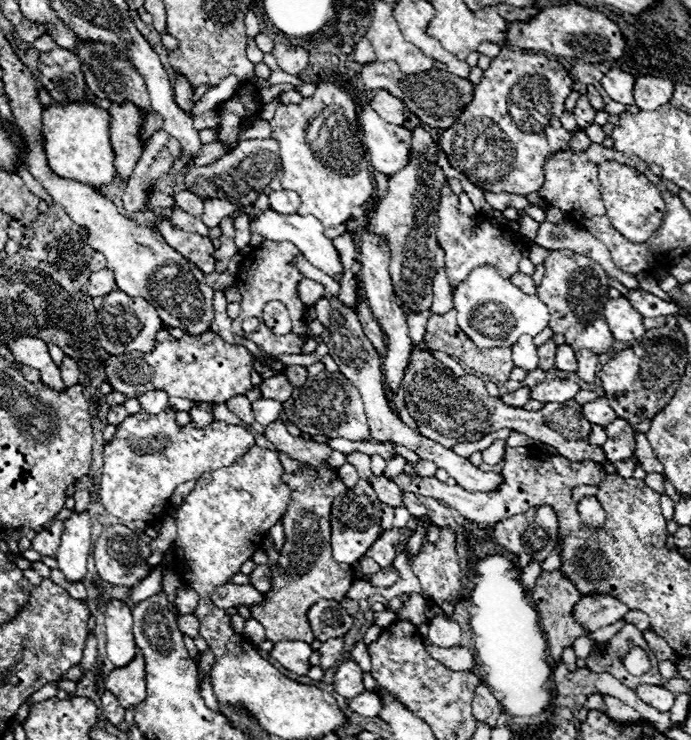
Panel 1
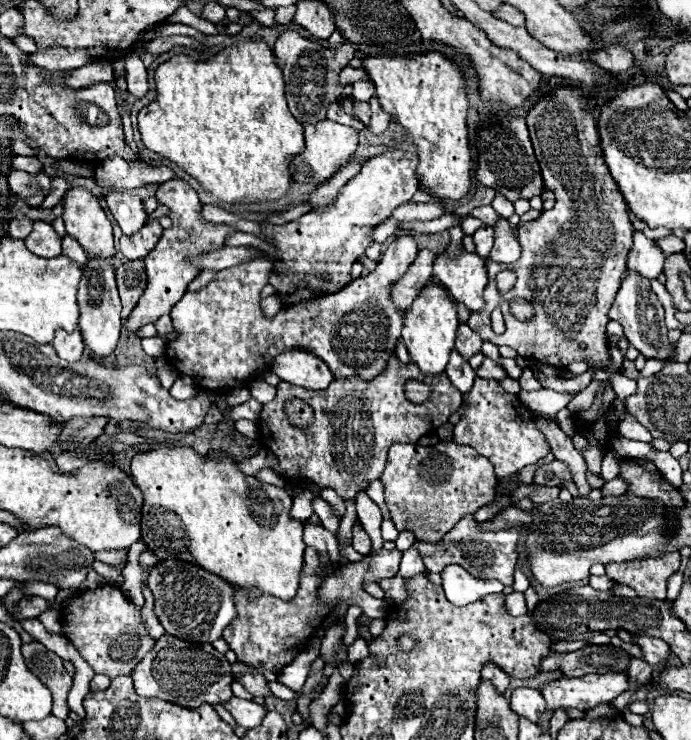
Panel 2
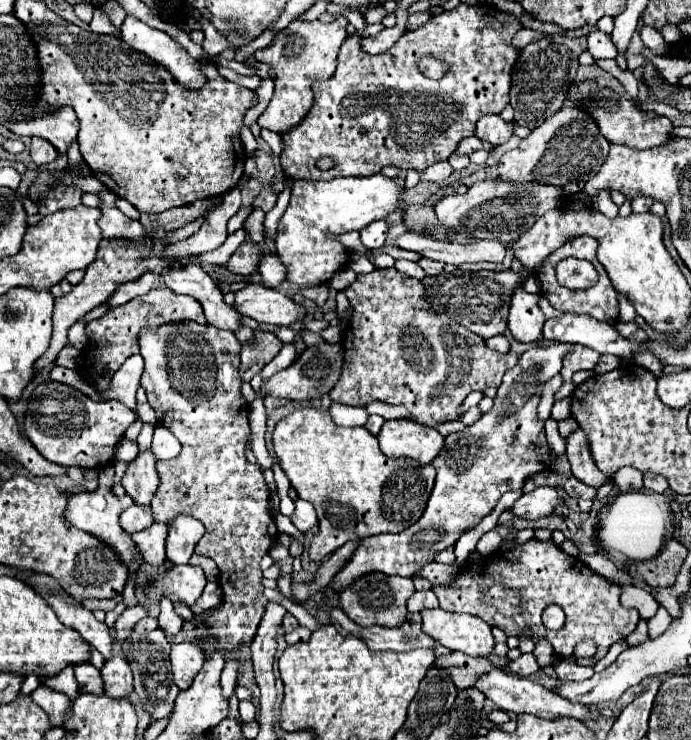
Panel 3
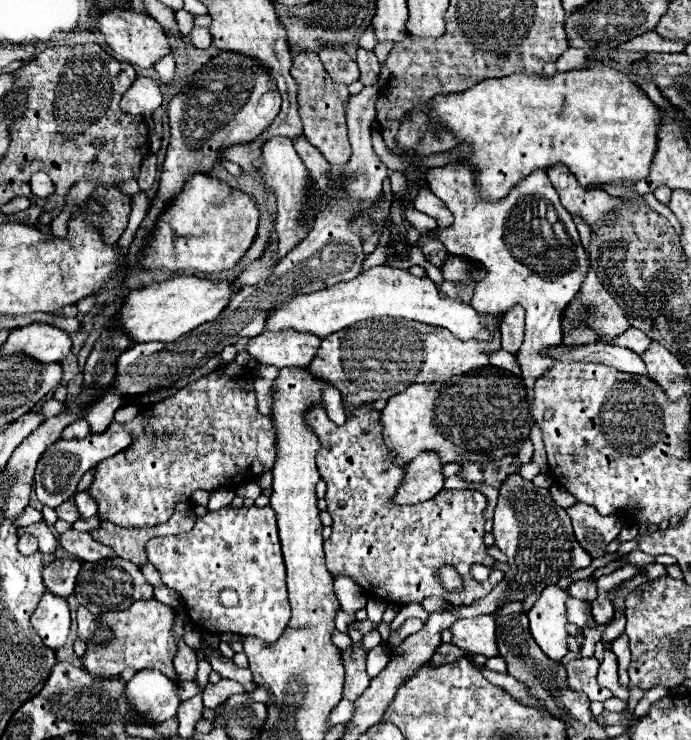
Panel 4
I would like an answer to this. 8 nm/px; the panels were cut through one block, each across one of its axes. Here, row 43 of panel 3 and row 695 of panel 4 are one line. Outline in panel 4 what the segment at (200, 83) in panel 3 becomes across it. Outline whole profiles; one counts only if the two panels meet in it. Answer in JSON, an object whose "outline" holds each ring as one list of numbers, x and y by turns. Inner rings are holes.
{"outline":[[144,670,126,682,126,700,142,720,164,722,176,716,182,702,176,690,178,680,168,680,168,676,156,670]]}

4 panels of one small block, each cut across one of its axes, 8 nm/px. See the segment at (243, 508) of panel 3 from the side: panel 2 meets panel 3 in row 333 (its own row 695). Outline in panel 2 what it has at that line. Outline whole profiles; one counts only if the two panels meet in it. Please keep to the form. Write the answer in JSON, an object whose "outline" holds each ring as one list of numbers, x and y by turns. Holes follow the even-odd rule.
{"outline":[[164,634,156,640,152,652,136,664,132,672,134,688,140,696,154,696,160,700,168,700,186,708,198,708,200,704,222,704,224,700,232,698,230,684,234,682,230,674,230,662,214,650,212,644,190,644,184,640,176,640,174,636]]}

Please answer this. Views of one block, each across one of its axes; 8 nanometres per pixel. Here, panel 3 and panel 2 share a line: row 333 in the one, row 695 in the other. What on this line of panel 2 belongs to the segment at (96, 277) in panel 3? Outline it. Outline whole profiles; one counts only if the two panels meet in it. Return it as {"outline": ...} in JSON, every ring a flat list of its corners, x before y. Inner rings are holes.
{"outline":[[40,642,22,644,22,654,24,654,26,666,50,688,50,692,54,696,52,714,66,720,66,716,68,716,66,696,72,688,72,676,64,670,62,658,58,654,50,652]]}

